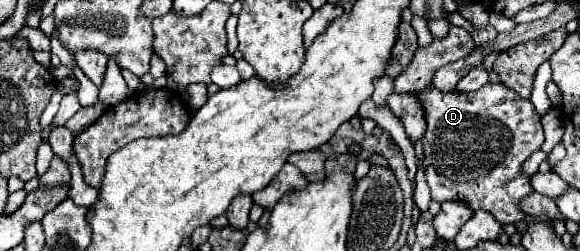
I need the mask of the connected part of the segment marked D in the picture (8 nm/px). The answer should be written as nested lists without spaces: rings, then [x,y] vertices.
[[[450,27],[448,37],[434,39],[434,43],[426,49],[418,49],[408,69],[396,77],[396,93],[416,93],[424,105],[424,113],[428,119],[428,129],[422,137],[424,143],[424,165],[426,165],[426,181],[432,191],[432,199],[438,203],[444,201],[466,201],[474,211],[484,209],[490,211],[500,223],[516,223],[526,215],[520,211],[520,201],[532,193],[530,179],[522,175],[522,163],[536,151],[540,151],[544,143],[544,131],[534,105],[526,99],[520,99],[512,89],[502,83],[488,83],[472,93],[442,93],[430,85],[436,69],[454,63],[472,53],[476,47],[472,35],[462,27]]]

